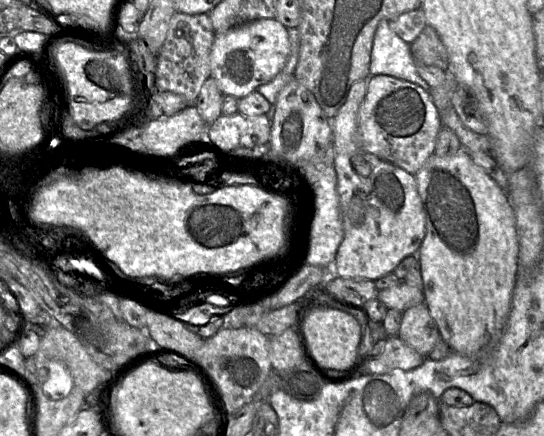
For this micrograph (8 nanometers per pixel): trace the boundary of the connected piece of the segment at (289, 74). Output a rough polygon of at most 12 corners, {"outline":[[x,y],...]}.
{"outline":[[287,28],[290,53],[283,69],[257,91],[274,105],[294,78],[300,49],[297,28]]}

